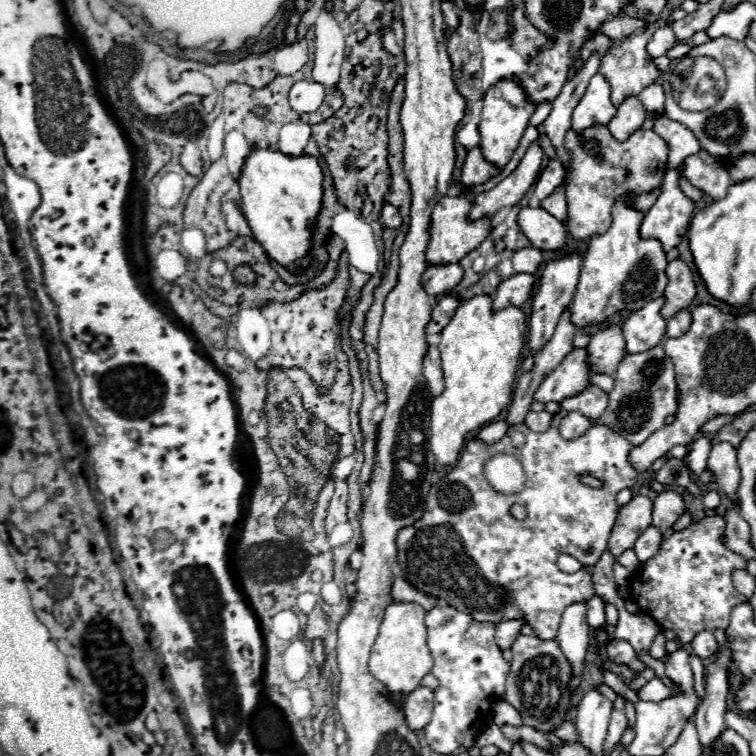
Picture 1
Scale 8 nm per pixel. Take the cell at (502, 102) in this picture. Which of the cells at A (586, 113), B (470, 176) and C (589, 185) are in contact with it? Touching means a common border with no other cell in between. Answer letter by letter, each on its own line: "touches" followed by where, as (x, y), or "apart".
A: apart
B: touches (487, 160)
C: apart

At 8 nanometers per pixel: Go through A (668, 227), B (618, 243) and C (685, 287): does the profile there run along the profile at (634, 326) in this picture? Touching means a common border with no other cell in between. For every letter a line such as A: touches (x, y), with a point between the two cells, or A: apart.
A: apart
B: touches (643, 305)
C: touches (661, 307)

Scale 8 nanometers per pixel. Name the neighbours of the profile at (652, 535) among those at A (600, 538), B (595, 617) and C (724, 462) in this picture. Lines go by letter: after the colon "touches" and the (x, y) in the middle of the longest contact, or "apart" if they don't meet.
A: apart
B: apart
C: apart

